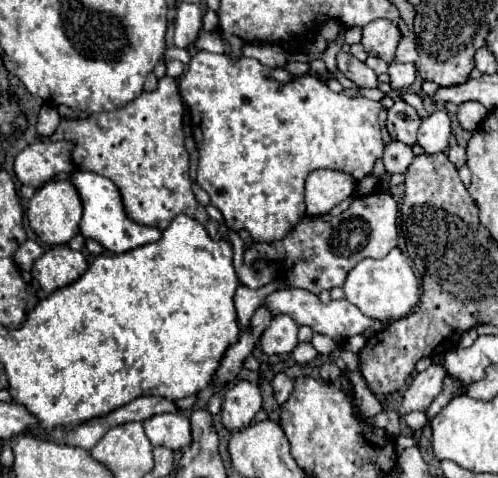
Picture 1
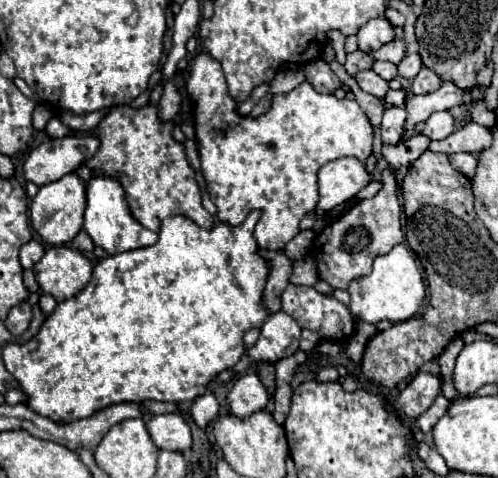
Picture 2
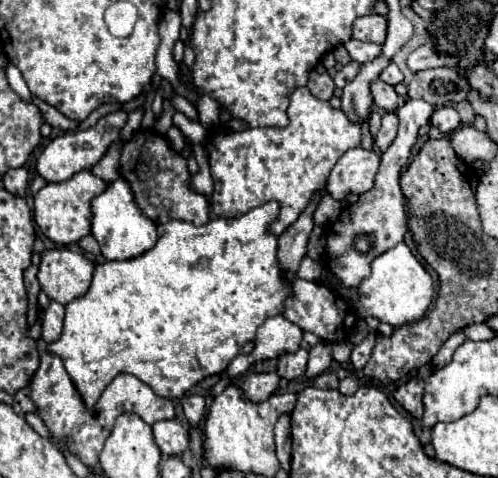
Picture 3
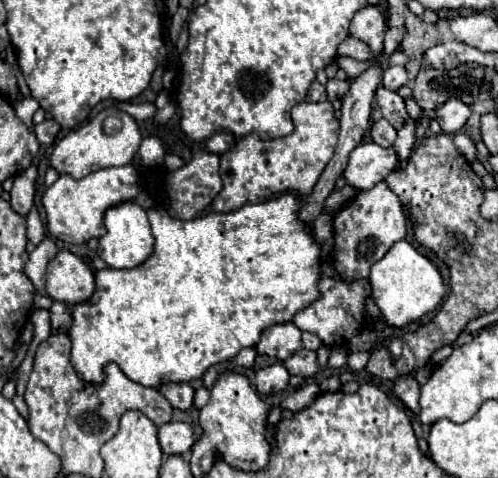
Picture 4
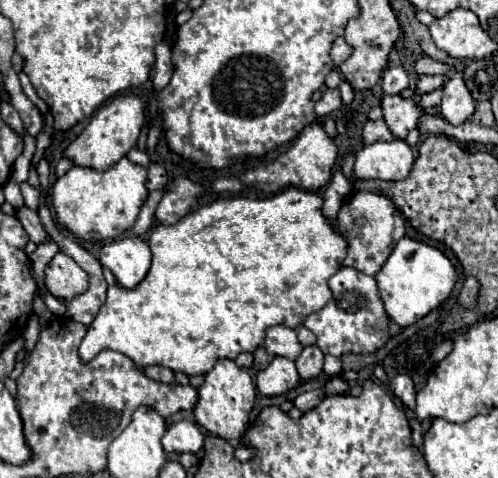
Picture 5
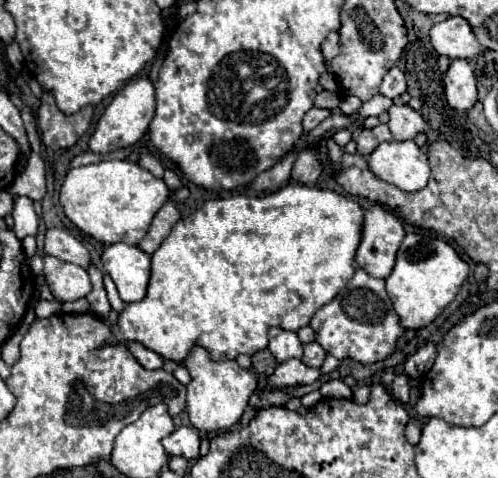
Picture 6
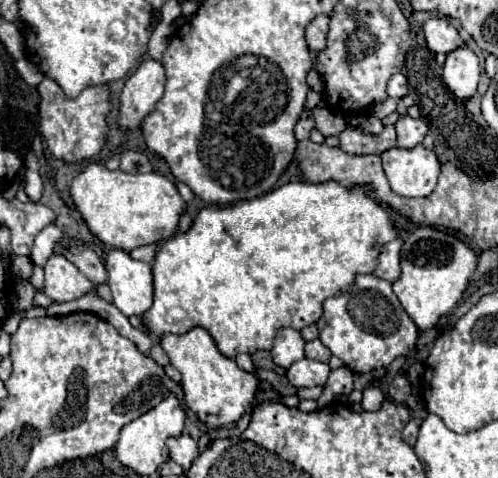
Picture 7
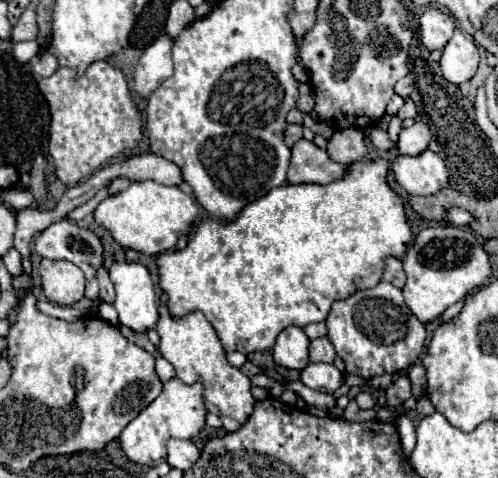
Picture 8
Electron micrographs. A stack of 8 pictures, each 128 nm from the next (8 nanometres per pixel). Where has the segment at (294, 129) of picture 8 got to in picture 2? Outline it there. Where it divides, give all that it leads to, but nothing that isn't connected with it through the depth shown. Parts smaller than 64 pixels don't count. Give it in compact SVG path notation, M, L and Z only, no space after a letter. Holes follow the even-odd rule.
M356 50L352 54L348 54L348 60L344 64L346 72L350 76L356 76L356 72L362 72L362 70L370 70L372 68L372 58L368 54L364 54L362 50Z

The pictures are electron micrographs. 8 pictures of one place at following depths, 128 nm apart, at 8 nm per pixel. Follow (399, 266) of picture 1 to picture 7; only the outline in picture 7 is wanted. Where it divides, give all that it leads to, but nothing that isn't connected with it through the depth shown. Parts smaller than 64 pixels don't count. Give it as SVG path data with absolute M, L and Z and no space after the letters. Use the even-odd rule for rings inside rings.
M424 226L414 230L402 246L402 274L392 284L394 292L402 304L402 308L408 312L408 316L414 320L414 324L420 330L434 328L436 322L446 316L462 298L464 290L468 288L472 274L476 272L478 256L476 252L464 244L460 238L456 238L450 232Z

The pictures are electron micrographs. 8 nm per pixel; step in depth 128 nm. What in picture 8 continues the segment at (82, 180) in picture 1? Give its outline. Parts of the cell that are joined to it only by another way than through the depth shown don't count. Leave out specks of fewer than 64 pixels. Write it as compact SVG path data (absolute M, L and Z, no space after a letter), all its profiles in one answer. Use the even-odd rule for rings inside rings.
M114 262L110 266L110 280L116 288L114 308L118 310L120 324L132 328L138 334L146 334L148 330L152 330L158 322L158 302L156 302L154 282L148 268L138 262Z

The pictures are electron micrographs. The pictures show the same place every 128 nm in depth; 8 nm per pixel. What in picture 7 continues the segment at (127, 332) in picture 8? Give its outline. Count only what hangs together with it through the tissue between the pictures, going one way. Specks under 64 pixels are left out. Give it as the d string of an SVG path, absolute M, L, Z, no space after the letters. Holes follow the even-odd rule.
M152 336L152 348L150 348L150 356L160 364L160 366L168 366L170 364L170 360L168 360L168 356L166 356L166 352L162 350L162 346L160 346L160 340L156 338L156 336Z

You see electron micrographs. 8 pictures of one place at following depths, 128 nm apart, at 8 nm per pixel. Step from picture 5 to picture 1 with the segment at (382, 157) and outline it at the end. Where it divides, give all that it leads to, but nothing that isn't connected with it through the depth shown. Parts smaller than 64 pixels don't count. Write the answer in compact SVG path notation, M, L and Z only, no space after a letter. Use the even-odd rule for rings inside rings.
M314 170L306 180L306 212L310 216L326 214L354 192L356 180L340 170Z

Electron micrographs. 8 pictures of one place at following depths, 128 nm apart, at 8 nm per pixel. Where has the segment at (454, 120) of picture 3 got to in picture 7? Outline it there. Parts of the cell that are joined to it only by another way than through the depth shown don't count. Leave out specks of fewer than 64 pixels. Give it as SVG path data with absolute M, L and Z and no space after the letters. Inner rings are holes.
M462 44L460 48L452 50L446 56L442 80L456 98L468 100L470 96L474 96L478 78L480 78L480 62L478 56L470 50L470 46Z

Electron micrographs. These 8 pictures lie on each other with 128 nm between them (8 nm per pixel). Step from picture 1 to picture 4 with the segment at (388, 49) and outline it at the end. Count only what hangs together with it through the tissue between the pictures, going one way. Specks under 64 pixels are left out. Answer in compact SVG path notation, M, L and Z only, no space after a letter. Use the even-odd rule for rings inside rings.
M366 4L360 12L356 12L352 24L350 24L350 34L372 50L372 56L378 56L384 46L384 32L386 32L386 18L378 10L378 6Z

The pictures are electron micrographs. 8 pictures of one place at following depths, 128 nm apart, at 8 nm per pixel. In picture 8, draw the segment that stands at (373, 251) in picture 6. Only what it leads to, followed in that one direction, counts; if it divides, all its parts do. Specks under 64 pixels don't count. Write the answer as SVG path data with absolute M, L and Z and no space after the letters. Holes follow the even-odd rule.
M386 258L386 270L384 270L384 280L388 280L390 284L394 284L396 288L404 288L406 284L406 274L402 268L402 262L396 258Z

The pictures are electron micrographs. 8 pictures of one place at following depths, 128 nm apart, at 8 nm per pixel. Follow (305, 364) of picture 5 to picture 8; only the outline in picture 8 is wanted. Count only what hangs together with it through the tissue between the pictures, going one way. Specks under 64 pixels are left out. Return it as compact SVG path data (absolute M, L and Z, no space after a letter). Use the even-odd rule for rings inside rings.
M316 338L310 342L310 360L332 364L336 358L336 350L328 338Z

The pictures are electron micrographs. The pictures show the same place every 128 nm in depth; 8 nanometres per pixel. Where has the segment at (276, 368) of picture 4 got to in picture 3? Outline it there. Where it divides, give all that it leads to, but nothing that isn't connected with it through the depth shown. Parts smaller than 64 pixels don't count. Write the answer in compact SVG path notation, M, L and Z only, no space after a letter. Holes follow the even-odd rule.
M268 372L268 374L250 374L240 386L248 400L264 402L274 394L274 390L278 388L278 382L280 382L280 376L276 372Z

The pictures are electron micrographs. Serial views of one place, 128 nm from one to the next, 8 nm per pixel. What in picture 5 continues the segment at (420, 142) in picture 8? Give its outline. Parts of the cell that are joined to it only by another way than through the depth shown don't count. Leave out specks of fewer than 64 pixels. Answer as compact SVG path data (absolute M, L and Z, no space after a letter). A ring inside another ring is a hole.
M384 96L382 98L384 122L392 130L394 138L404 140L412 128L418 126L422 110L414 104L414 100L406 100L402 96Z

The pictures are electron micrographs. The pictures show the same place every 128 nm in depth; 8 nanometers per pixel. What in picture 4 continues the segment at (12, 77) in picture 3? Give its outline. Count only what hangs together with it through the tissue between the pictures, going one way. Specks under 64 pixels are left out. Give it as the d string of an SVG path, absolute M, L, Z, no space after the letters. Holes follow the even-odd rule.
M24 96L24 100L18 100L14 110L16 110L16 116L28 126L28 130L32 132L34 130L34 122L32 122L32 114L38 110L38 102L32 98L32 96Z

